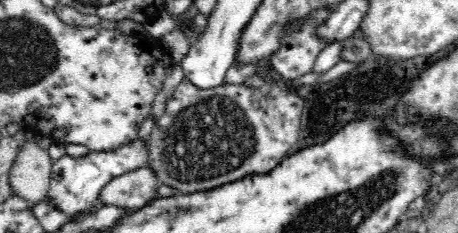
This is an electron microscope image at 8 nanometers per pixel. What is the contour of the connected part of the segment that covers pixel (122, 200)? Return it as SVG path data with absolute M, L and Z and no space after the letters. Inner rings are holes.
M149 166L113 178L101 191L100 202L124 208L140 209L158 199L162 182Z

